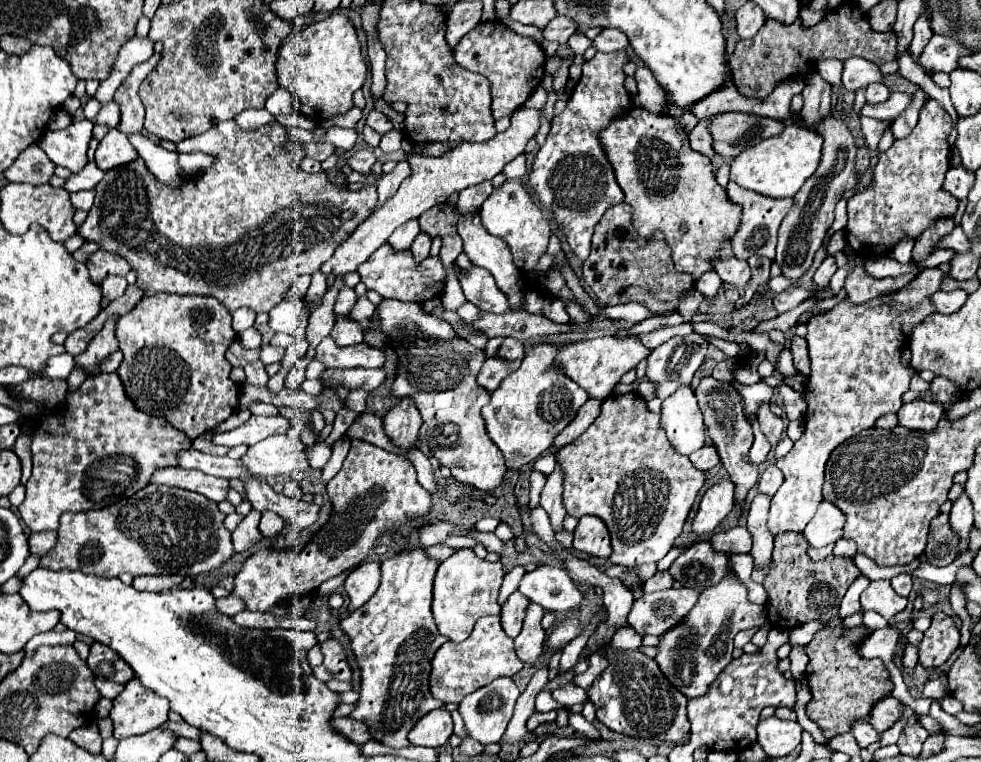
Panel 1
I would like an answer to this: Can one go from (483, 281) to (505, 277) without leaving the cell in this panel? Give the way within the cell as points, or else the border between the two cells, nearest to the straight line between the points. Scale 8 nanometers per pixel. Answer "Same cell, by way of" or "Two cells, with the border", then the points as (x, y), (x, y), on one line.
Two cells, with the border (475, 266), (488, 269), (488, 271), (494, 276), (494, 279), (496, 280), (496, 285), (509, 297), (511, 306), (513, 306), (514, 309)

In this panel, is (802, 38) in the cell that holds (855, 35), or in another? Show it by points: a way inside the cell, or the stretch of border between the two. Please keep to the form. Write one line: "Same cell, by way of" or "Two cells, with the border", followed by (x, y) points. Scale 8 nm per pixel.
Same cell, by way of (829, 36)

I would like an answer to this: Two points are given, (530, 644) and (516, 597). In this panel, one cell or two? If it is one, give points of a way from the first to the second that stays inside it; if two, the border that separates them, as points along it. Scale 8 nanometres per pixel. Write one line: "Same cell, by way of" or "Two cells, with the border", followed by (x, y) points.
Two cells, with the border (514, 640), (516, 639), (516, 637), (518, 637), (520, 631), (522, 630), (523, 622), (525, 619), (525, 612), (527, 606), (531, 602)

